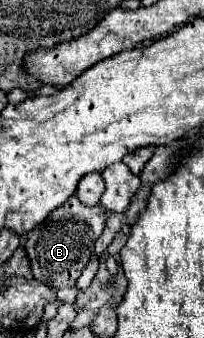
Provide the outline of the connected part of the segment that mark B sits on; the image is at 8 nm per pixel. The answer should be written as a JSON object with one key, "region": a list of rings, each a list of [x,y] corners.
{"region":[[[73,195],[61,207],[57,207],[43,223],[39,223],[33,231],[23,235],[23,249],[27,251],[33,277],[49,287],[73,287],[77,277],[85,269],[91,259],[91,247],[105,227],[105,209],[85,207]]]}

